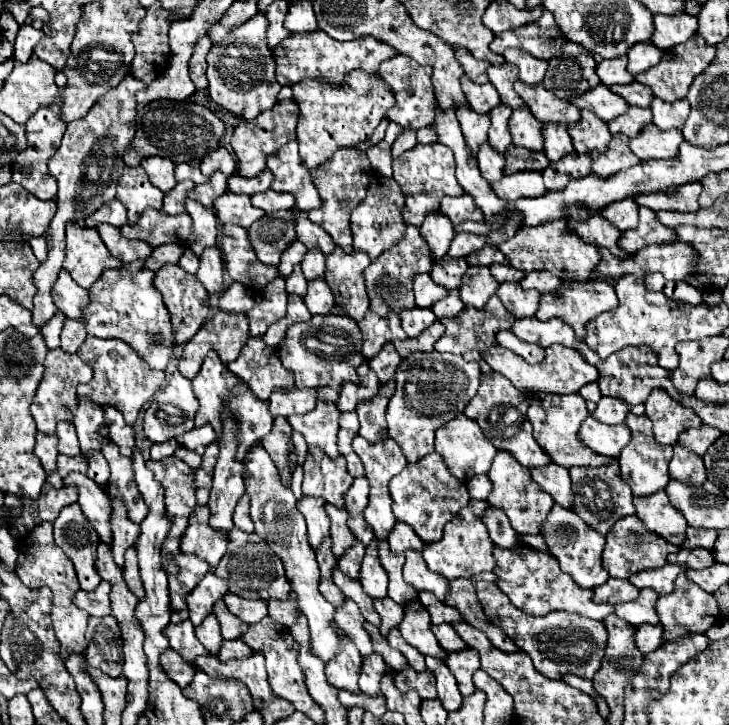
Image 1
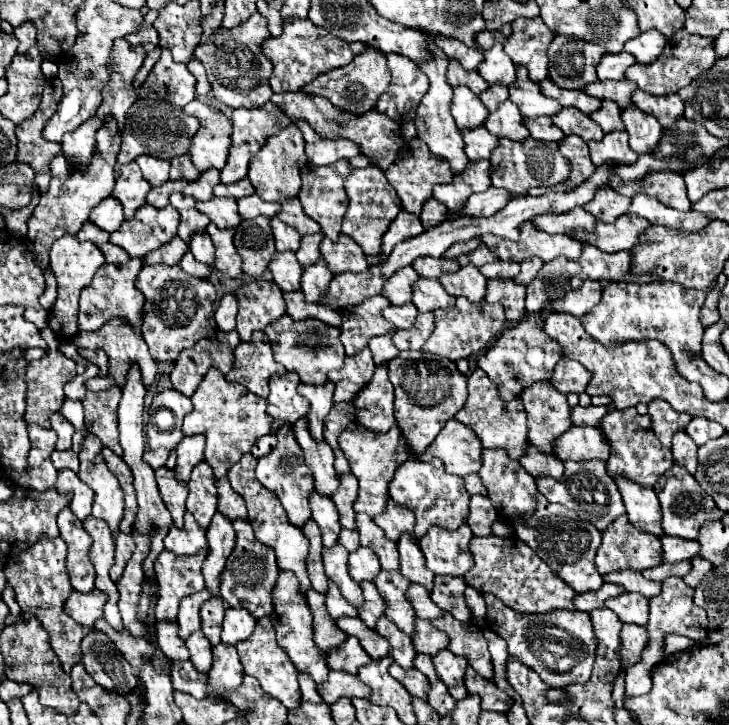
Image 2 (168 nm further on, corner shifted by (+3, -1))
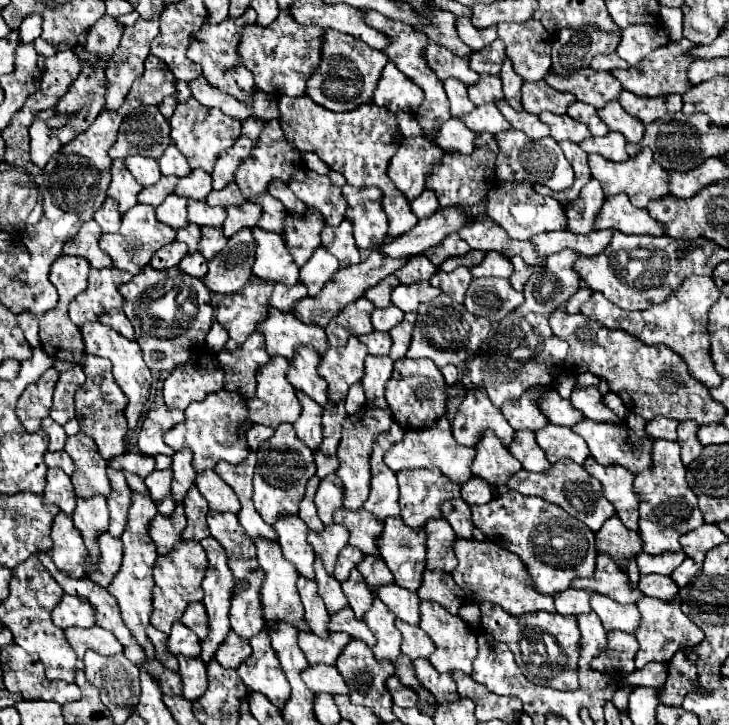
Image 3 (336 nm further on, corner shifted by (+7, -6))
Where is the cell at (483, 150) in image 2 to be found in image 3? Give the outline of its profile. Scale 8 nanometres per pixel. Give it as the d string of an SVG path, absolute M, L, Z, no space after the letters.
M448 119L438 127L436 131L436 145L444 151L458 151L464 155L470 155L474 151L474 139L476 133L472 133L460 119Z

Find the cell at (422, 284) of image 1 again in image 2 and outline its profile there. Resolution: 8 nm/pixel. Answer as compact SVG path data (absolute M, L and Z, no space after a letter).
M406 266L406 268L394 272L386 280L382 294L392 304L408 304L408 302L412 302L412 286L418 278L420 278L420 274L416 274L416 270L412 266Z

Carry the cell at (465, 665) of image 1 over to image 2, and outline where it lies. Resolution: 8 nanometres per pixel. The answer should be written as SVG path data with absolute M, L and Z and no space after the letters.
M440 650L440 654L434 656L434 666L454 700L462 700L468 696L468 690L464 686L464 672L468 668L466 658L460 658L450 650Z

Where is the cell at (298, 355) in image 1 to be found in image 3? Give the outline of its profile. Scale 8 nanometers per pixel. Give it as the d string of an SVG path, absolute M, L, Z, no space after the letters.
M276 307L268 311L268 319L260 323L258 331L262 331L266 337L266 351L270 357L282 355L286 359L292 359L294 351L300 345L312 345L320 351L320 355L324 355L328 349L328 339L322 327L306 325L286 311L276 311Z

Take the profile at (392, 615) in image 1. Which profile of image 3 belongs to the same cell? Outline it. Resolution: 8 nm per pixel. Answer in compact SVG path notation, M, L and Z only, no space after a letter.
M352 571L352 575L342 583L342 591L350 603L350 607L354 609L356 617L362 619L362 615L370 609L372 605L372 593L368 591L368 587L364 587L364 579L360 579L360 571Z

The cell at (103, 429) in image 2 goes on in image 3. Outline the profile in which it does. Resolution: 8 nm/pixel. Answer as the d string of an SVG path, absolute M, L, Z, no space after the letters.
M86 355L84 373L86 381L76 391L76 419L80 423L80 431L94 439L100 455L108 461L124 453L124 435L128 433L128 423L124 423L124 407L128 405L128 397L114 381L112 363L108 363L108 359Z

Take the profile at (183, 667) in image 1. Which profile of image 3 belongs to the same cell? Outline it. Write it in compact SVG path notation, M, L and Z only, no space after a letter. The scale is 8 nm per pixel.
M98 625L90 627L90 629L80 629L80 627L68 627L64 629L64 635L68 639L68 643L72 645L72 649L78 655L78 665L82 667L82 659L84 653L88 649L100 653L100 655L116 655L122 653L124 647L120 645L118 639L114 639L114 635Z

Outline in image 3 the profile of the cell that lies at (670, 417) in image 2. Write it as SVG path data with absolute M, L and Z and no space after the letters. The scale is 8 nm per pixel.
M656 417L646 425L646 433L652 439L666 439L666 441L676 441L676 427L678 421L666 419L666 417Z

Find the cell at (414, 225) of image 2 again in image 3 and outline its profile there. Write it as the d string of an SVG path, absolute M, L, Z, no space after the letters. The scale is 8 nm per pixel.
M308 95L302 97L280 97L280 125L288 143L292 143L300 153L316 153L332 171L338 171L346 177L352 187L378 187L382 189L382 207L388 215L388 235L398 237L410 231L418 219L410 211L408 199L392 187L392 181L386 175L386 167L400 147L402 133L396 121L396 115L388 115L384 107L376 107L376 103L364 103L346 113L334 113L320 105L316 105Z

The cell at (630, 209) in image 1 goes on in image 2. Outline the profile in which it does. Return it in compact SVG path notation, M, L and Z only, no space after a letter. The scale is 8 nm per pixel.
M600 188L592 202L584 206L592 216L596 216L600 222L616 222L618 216L626 214L632 204L632 198L624 198L622 194L616 194L612 188Z

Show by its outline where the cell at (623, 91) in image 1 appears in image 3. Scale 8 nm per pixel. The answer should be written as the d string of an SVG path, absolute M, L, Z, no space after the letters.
M588 67L586 71L572 73L568 77L560 77L550 71L546 75L546 83L550 83L550 87L554 87L558 91L576 95L578 101L588 103L598 109L604 107L608 101L618 99L620 91L622 91L620 83L610 73L594 71L592 67Z

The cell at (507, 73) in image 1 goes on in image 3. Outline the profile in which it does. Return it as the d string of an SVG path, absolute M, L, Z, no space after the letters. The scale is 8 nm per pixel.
M496 39L488 47L482 47L480 51L474 51L470 55L470 69L474 69L476 73L500 75L500 67L502 67L504 57L506 57L504 43L500 39Z

